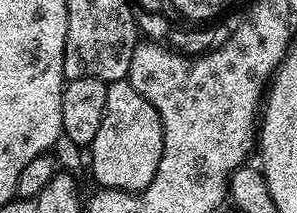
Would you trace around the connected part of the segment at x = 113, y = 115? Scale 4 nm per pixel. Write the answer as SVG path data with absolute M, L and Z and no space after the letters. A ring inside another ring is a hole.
M128 80L114 81L106 91L106 111L102 127L94 135L92 152L92 177L100 189L117 189L127 193L141 193L154 179L162 159L164 128L158 111L134 91Z

